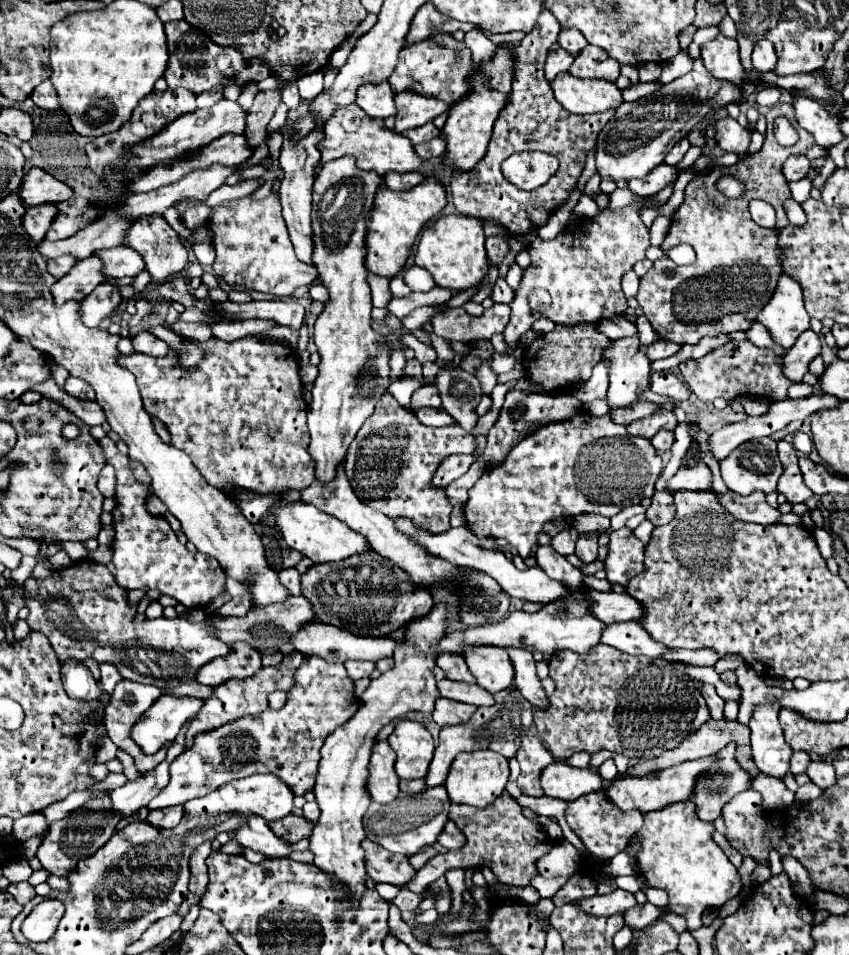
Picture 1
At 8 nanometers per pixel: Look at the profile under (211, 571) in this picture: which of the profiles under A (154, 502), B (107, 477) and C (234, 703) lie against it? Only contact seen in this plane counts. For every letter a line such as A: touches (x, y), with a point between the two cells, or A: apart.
A: touches (147, 510)
B: touches (114, 476)
C: apart

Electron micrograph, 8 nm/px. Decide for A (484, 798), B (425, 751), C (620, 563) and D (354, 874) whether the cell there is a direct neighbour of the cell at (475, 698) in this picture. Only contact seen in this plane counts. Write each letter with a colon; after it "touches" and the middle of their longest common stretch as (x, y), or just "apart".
A: apart
B: apart
C: apart
D: touches (438, 690)

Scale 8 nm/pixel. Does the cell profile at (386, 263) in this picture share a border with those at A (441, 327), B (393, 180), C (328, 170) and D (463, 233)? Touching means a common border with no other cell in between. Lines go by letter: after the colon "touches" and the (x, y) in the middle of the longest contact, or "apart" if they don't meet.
A: apart
B: touches (403, 190)
C: touches (366, 228)
D: touches (421, 231)

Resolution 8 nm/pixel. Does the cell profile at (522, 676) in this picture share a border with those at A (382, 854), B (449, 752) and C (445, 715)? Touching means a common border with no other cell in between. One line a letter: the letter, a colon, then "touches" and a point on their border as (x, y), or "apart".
A: apart
B: touches (523, 696)
C: apart

